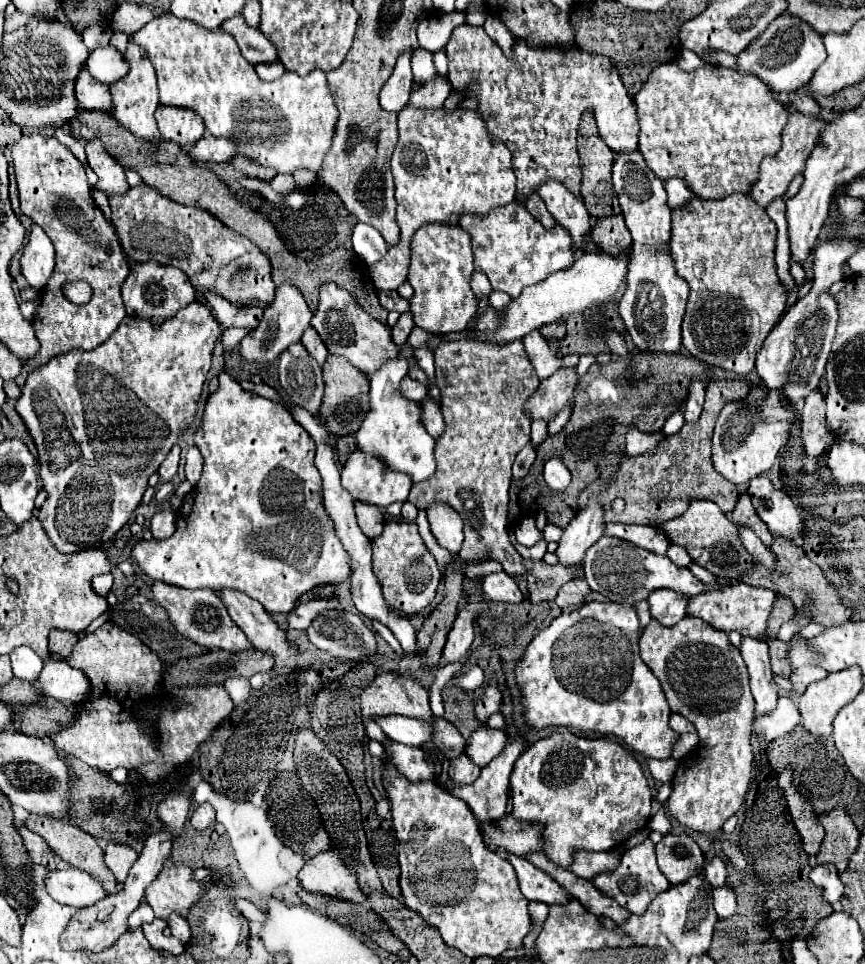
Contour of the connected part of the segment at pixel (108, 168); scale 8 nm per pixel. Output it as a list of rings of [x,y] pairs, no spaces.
[[[99,141],[85,143],[85,153],[89,167],[99,175],[99,183],[95,185],[97,189],[105,191],[107,195],[125,193],[129,189],[125,169],[119,163],[115,163],[115,159],[103,149],[103,145],[99,145]]]

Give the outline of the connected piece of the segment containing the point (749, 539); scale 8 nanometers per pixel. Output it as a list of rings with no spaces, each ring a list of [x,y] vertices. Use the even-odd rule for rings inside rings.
[[[737,525],[737,527],[739,527],[739,539],[741,539],[743,547],[747,549],[747,553],[753,557],[753,561],[759,565],[765,565],[769,569],[775,569],[775,557],[761,543],[761,539],[751,529],[747,529],[747,525]]]

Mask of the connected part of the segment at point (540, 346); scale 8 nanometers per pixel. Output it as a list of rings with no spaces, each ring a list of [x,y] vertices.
[[[531,331],[523,339],[525,351],[529,355],[529,361],[539,375],[539,379],[547,379],[551,373],[555,373],[561,367],[577,367],[579,357],[577,355],[565,355],[563,359],[551,351],[547,339],[539,331]]]

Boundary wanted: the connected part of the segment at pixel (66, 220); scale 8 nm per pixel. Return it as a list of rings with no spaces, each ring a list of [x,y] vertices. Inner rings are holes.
[[[33,133],[23,135],[13,145],[11,157],[19,185],[21,211],[47,231],[57,251],[55,271],[39,293],[39,307],[31,321],[41,347],[35,357],[27,359],[17,375],[15,383],[21,387],[27,375],[51,357],[71,349],[95,349],[117,329],[127,315],[119,289],[127,279],[131,265],[121,249],[115,227],[95,207],[85,169],[69,147],[61,145],[53,135]],[[77,279],[85,279],[93,287],[93,297],[85,307],[73,305],[61,291],[63,283]]]

